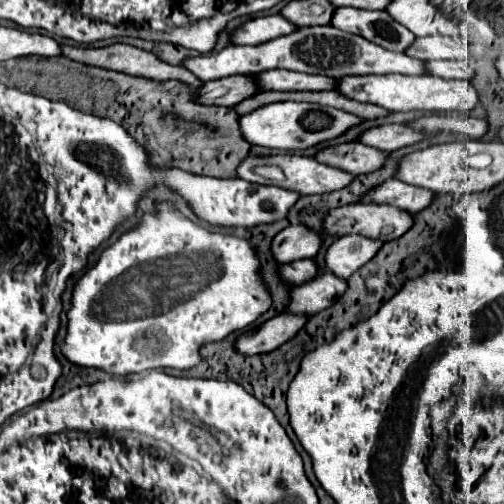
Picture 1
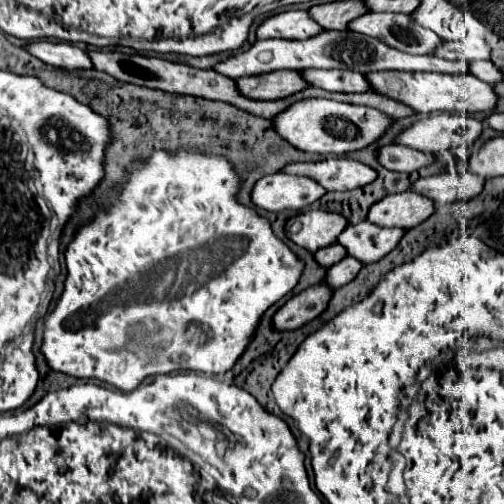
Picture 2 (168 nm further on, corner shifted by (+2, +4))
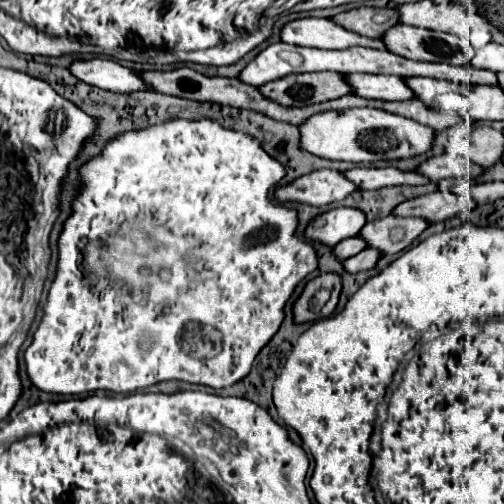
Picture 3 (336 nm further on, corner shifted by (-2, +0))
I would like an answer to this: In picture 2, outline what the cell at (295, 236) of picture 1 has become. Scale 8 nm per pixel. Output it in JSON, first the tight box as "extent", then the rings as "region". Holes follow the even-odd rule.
{"extent":[288,210,348,252],"region":[[[308,210],[292,220],[288,228],[288,238],[298,246],[308,248],[310,252],[316,252],[324,246],[334,244],[346,226],[348,220],[342,214]]]}

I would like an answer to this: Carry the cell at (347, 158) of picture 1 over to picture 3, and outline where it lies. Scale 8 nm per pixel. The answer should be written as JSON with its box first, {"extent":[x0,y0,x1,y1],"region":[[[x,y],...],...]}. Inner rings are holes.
{"extent":[416,156,482,182],"region":[[[432,156],[428,158],[426,162],[422,162],[418,168],[416,168],[418,174],[426,176],[428,180],[436,182],[440,178],[452,178],[452,176],[464,176],[464,178],[476,178],[480,176],[482,168],[478,164],[472,164],[470,160],[454,160],[450,156]]]}

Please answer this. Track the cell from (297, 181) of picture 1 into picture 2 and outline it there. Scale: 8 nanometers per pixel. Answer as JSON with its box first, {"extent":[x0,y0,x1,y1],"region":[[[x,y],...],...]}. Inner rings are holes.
{"extent":[282,158,376,192],"region":[[[328,158],[322,162],[304,162],[288,164],[282,172],[286,174],[304,174],[320,182],[328,192],[332,190],[354,190],[376,180],[376,170],[352,160],[352,158]]]}

